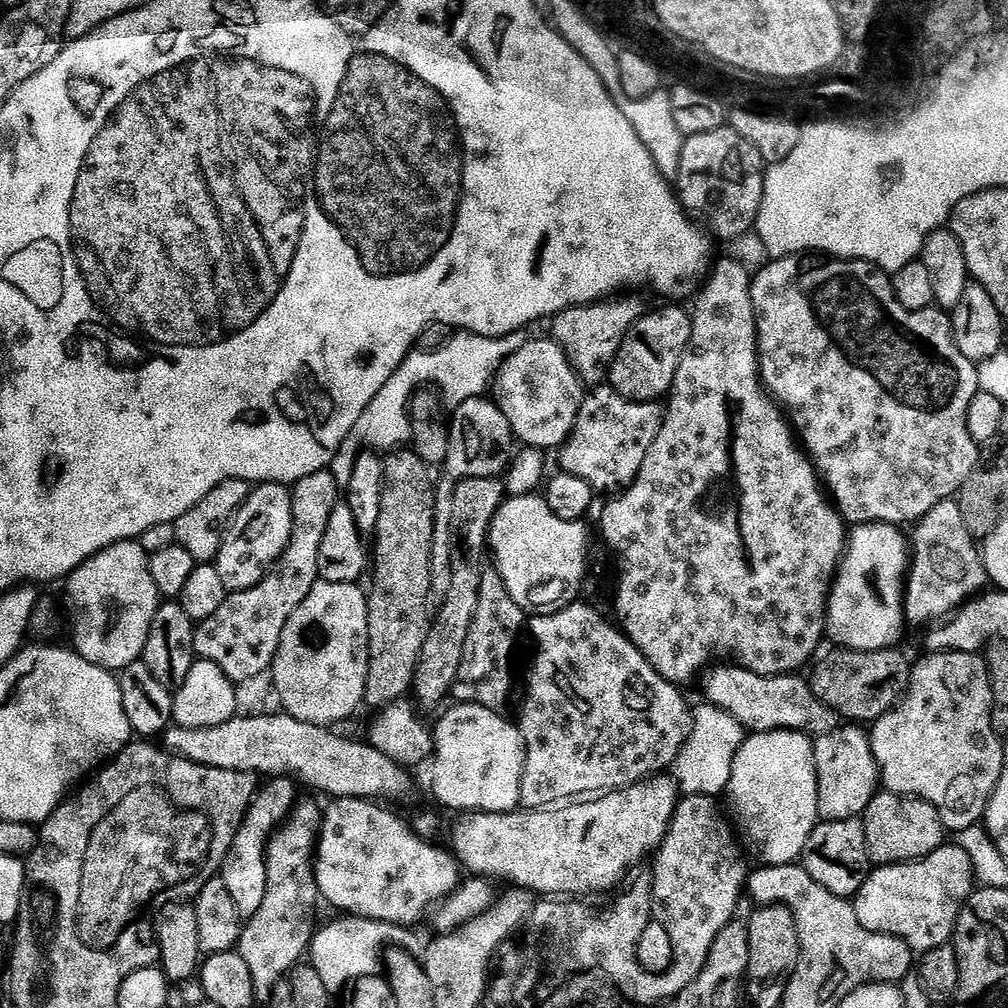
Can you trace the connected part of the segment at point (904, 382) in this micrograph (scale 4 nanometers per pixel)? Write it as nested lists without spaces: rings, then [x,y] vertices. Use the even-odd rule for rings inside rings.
[[[801,254],[773,259],[760,273],[752,276],[752,305],[756,311],[756,343],[760,357],[762,383],[774,397],[777,405],[785,404],[792,415],[790,424],[804,439],[803,447],[817,473],[822,477],[827,491],[832,491],[834,507],[849,525],[904,524],[915,525],[924,519],[934,506],[951,500],[960,487],[967,485],[977,471],[980,448],[973,429],[968,426],[968,411],[975,404],[982,388],[982,376],[977,365],[962,350],[958,350],[952,339],[952,317],[947,311],[933,306],[926,310],[906,310],[894,294],[892,278],[884,269],[865,260],[829,258],[824,254]]]

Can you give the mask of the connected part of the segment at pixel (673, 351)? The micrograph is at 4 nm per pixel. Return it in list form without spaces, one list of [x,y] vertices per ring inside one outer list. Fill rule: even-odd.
[[[680,308],[649,311],[628,331],[610,373],[611,387],[627,400],[656,402],[667,397],[692,337],[692,318]]]

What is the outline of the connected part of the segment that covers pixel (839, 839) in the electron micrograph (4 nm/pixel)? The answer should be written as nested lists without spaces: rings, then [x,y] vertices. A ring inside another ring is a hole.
[[[863,819],[824,820],[817,823],[804,847],[802,866],[810,874],[810,878],[814,878],[818,886],[826,886],[830,894],[845,898],[855,897],[874,867],[872,855],[868,852]]]

